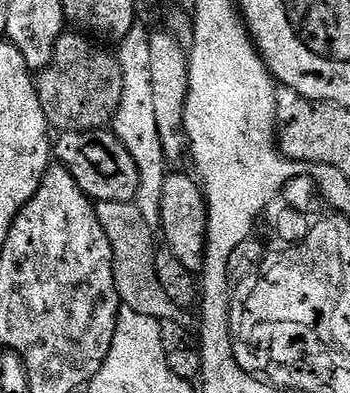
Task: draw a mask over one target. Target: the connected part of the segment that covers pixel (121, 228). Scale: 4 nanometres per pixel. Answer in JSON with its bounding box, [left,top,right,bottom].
[96,201,183,323]

